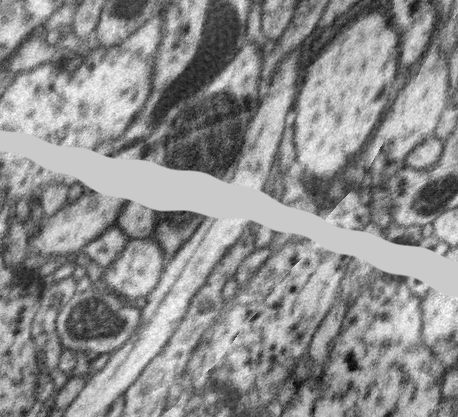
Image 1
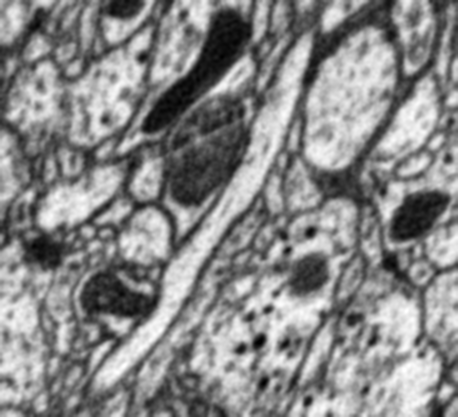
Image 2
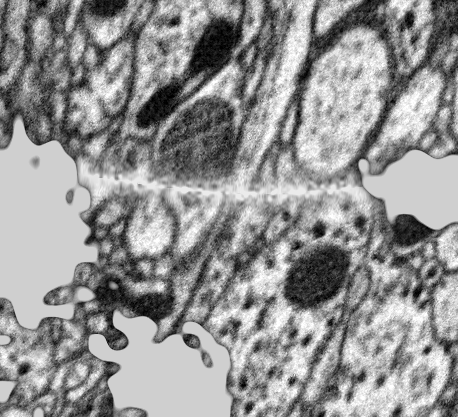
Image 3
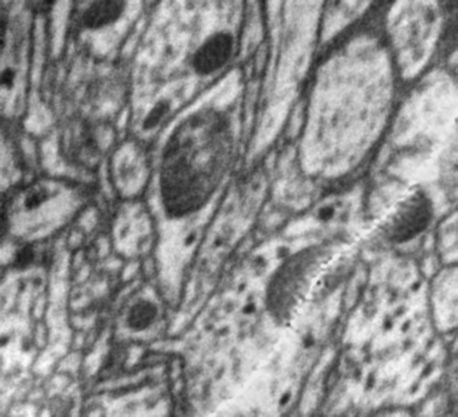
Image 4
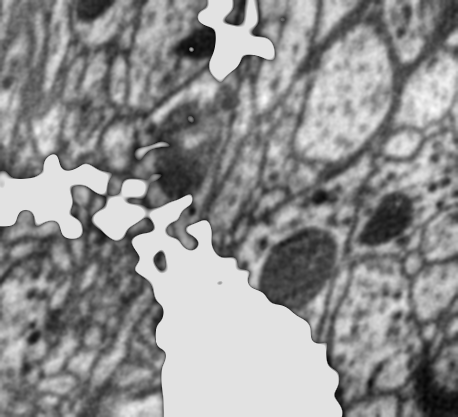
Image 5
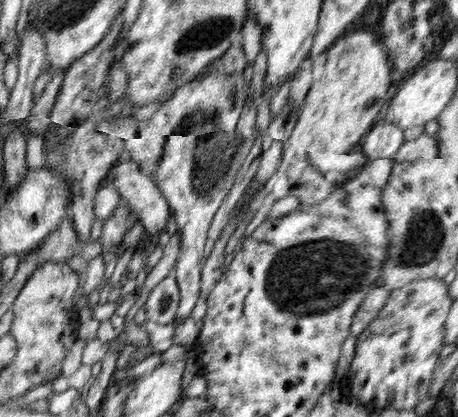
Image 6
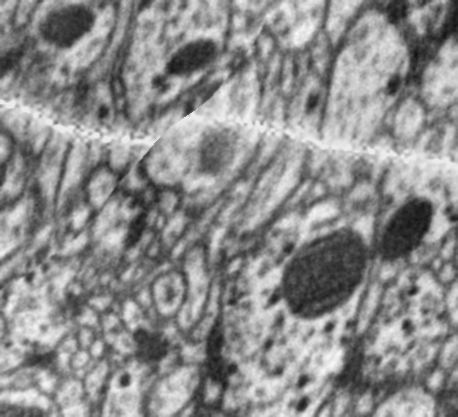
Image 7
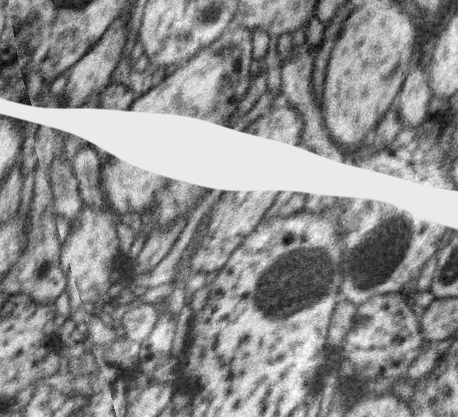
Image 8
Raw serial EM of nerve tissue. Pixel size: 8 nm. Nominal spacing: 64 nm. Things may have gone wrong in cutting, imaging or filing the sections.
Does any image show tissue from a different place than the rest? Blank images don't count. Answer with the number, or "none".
none

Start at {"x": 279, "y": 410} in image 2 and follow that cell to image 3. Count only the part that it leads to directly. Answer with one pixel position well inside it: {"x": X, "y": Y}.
{"x": 327, "y": 363}

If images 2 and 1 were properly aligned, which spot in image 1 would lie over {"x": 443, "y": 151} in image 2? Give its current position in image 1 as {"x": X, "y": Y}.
{"x": 453, "y": 133}

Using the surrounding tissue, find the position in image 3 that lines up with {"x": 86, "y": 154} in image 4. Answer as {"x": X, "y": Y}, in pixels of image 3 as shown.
{"x": 84, "y": 148}

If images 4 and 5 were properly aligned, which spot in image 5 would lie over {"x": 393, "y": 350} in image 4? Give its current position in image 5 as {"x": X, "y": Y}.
{"x": 376, "y": 344}

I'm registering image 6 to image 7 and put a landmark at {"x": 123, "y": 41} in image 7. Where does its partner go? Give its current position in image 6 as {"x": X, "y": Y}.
{"x": 127, "y": 20}

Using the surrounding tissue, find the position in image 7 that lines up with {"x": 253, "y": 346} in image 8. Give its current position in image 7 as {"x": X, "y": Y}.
{"x": 284, "y": 342}

